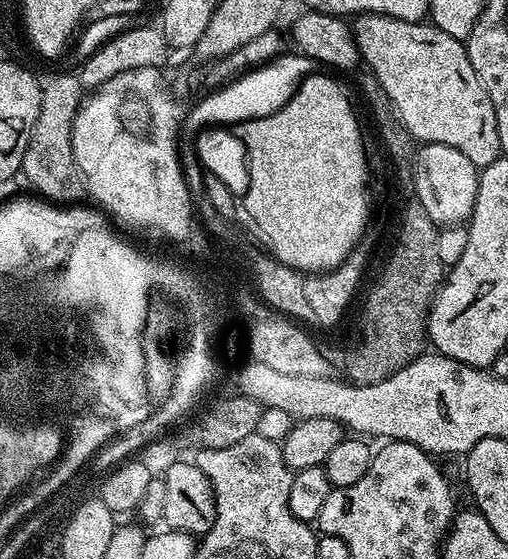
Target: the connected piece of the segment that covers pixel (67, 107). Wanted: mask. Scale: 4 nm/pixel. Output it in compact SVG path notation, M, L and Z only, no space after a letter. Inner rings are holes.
M80 75L57 76L50 84L41 89L41 109L39 118L35 118L35 126L31 130L31 138L27 142L27 150L23 154L21 172L27 174L30 189L38 197L50 202L77 202L87 189L82 181L77 163L71 150L71 130L73 119L81 106L83 89Z

